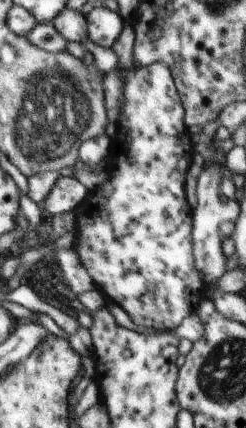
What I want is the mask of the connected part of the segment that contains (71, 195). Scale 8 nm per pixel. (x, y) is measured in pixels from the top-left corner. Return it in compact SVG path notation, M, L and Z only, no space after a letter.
M61 177L45 199L44 212L53 217L74 211L87 198L87 194L87 188L75 177Z

